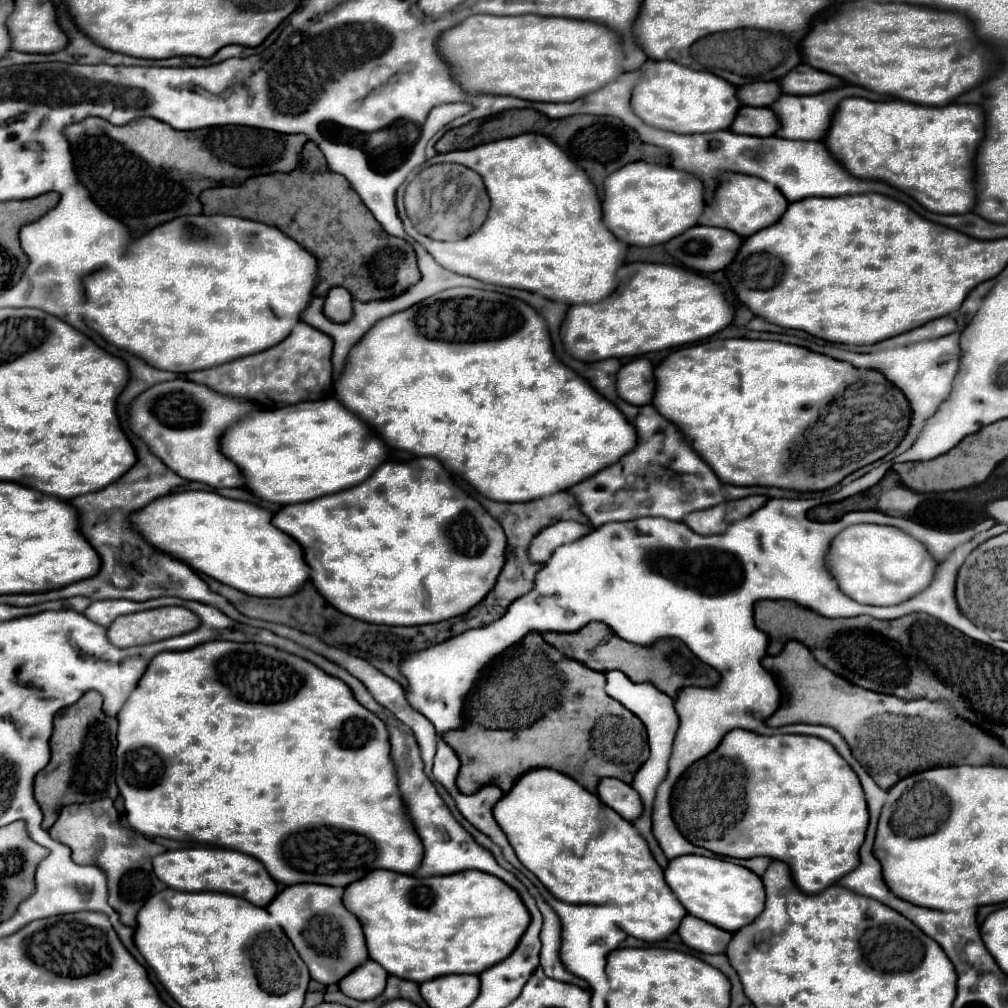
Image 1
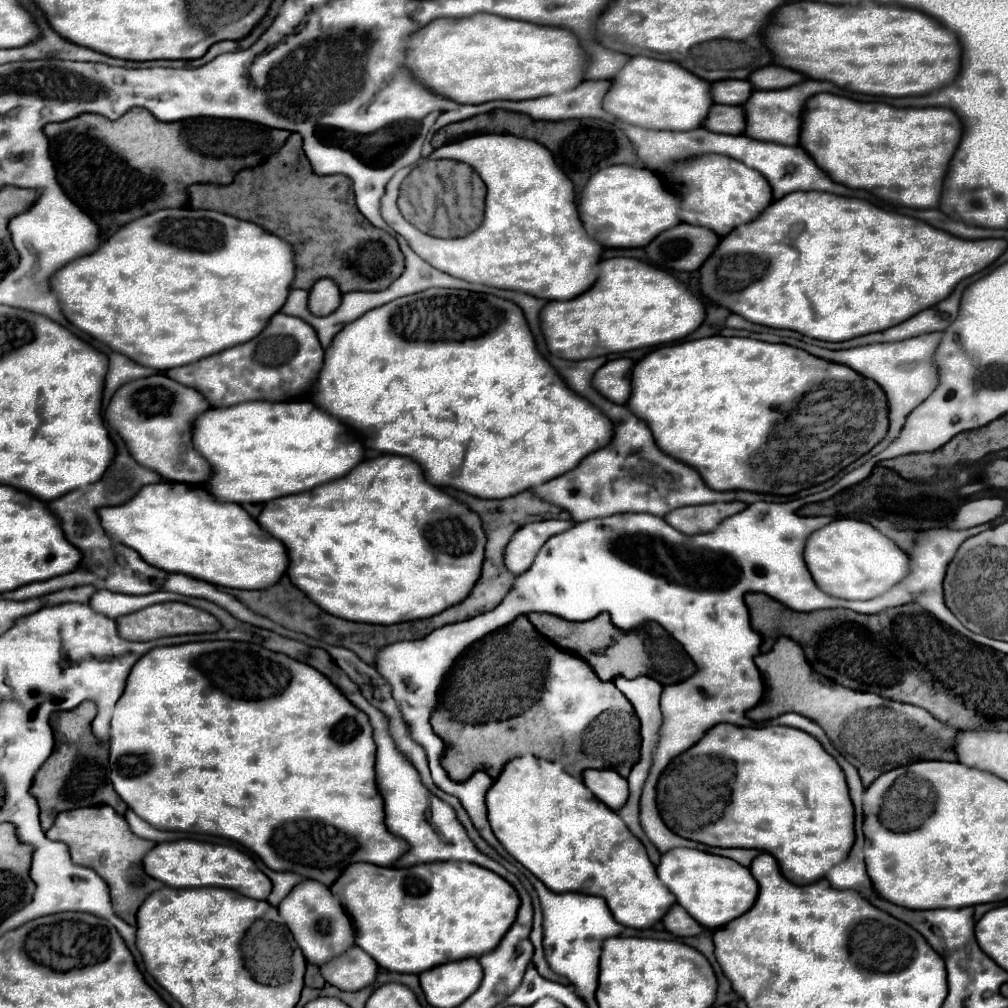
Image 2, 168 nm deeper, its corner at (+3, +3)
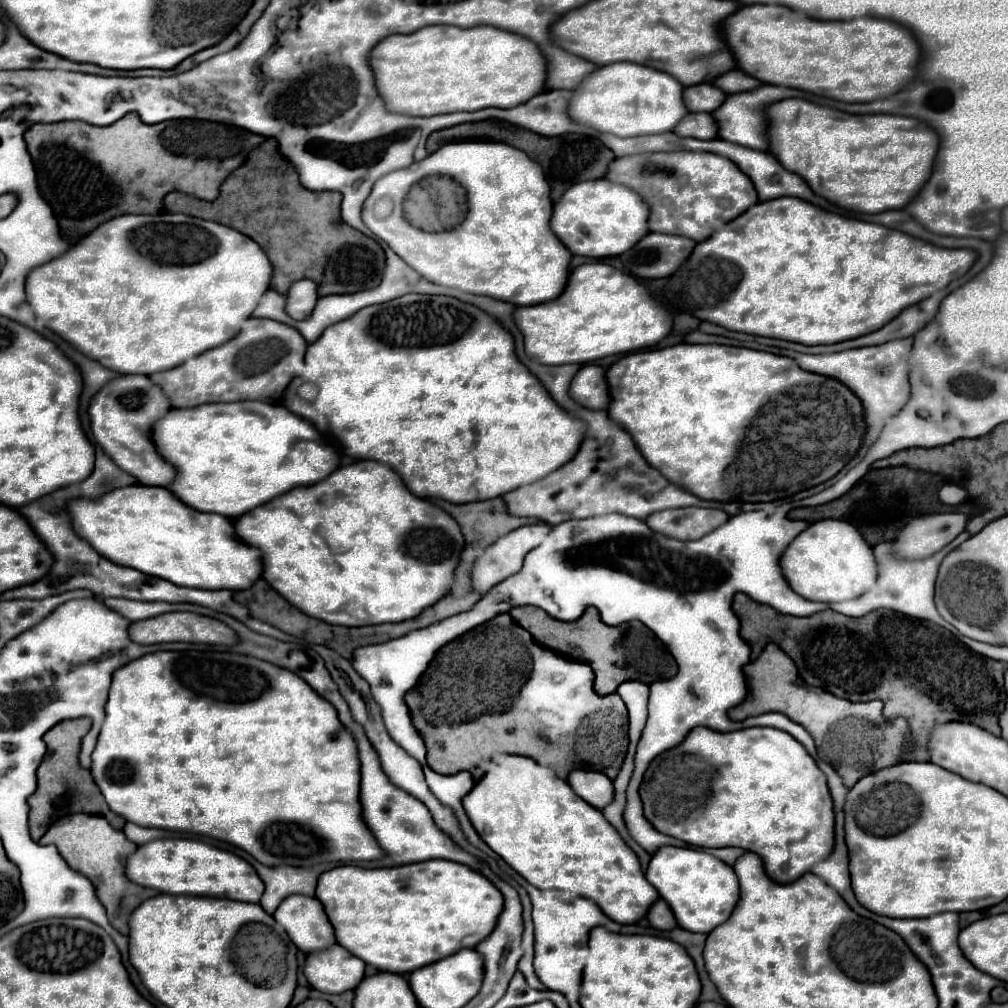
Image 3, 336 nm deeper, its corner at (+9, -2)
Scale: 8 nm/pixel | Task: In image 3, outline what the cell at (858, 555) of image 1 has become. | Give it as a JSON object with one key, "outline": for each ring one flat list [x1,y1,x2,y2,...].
{"outline":[[822,519,812,523,788,545,780,565,784,577,798,595,822,603,856,599,870,591,878,577,878,563,874,559,872,547,864,541,854,525,838,519]]}

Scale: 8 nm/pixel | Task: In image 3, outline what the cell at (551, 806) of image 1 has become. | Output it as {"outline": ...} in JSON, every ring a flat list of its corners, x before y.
{"outline":[[498,755,492,759,488,773,464,799,464,809,486,845,536,889,562,889,592,899,598,909,622,925,638,923,660,897,646,881,636,853,618,837,618,831,602,817,602,811,582,801,550,767,542,767,530,757]]}

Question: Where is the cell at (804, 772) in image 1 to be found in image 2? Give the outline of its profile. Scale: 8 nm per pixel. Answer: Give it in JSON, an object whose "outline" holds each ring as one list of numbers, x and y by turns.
{"outline":[[712,726,700,742,676,756,662,772,656,802,664,824,690,840,720,848,756,848,776,856,784,878,810,884,840,864,854,844,854,806,848,796,844,772,814,736,790,726,740,728]]}

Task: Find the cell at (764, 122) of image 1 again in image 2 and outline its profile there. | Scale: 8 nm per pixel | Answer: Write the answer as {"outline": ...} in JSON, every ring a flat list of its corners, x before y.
{"outline":[[714,104,704,120,704,128,712,132,744,132,744,110,740,106]]}

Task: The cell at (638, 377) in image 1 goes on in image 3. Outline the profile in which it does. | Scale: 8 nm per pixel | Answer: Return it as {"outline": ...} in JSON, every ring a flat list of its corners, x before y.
{"outline":[[584,365,570,385,570,395,588,409,608,409,610,389,606,371,600,365]]}

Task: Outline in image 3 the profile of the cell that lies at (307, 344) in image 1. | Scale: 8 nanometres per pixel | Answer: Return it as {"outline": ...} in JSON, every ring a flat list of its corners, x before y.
{"outline":[[252,317,246,321,242,333,238,333,234,341,228,341,218,349,210,349,174,369,154,373,150,379,166,389,166,395,178,409,246,399,278,401,282,391,302,369,306,347,308,343,298,333,298,329,280,321]]}

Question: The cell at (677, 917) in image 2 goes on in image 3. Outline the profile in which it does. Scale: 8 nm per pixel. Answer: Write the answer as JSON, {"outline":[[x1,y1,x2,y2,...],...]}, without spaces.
{"outline":[[662,899,656,901,656,903,650,907,650,911,648,911,646,917,648,917,650,925,652,925,654,929,658,929,658,931,670,931,670,929,678,927,678,923,676,923,670,907,668,907,666,901,662,901]]}

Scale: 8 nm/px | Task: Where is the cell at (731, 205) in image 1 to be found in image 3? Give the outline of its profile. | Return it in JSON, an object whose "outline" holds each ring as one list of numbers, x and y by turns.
{"outline":[[674,151,620,157,610,165,606,179,638,189,638,193,650,203,650,231,674,233,698,243,706,241,714,231,722,229,758,203,750,177,746,177,730,159,714,153]]}

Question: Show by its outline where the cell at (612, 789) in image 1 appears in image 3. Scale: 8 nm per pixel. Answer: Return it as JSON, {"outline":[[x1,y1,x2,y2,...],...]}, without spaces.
{"outline":[[572,771,568,777,572,789,596,809,604,809,614,799,612,781,598,771]]}

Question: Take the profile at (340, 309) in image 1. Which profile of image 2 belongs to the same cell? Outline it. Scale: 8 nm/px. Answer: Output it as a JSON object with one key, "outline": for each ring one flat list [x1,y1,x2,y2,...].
{"outline":[[320,278,310,288,308,310,314,316,328,316,330,312,334,312,340,306,340,300,342,300,342,294,340,294,338,286,330,278]]}

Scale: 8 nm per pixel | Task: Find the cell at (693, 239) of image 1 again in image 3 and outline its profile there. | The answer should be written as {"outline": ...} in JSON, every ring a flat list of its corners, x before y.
{"outline":[[648,233,634,249,622,253,622,263,628,273,638,279,660,279,674,275,690,257,696,241,680,235]]}

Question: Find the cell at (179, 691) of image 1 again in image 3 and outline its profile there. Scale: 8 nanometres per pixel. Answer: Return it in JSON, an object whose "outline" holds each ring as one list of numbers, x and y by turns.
{"outline":[[156,651,140,659,130,661,112,675,112,687,108,697,106,719,98,737,98,745,92,753,92,775,106,797,110,809,142,827,158,827,170,831,190,831,202,833,226,843,232,843,248,851,262,865,294,865,312,867,320,863,338,861,374,861,384,857,378,841,370,833,368,825,362,821,360,805,360,759,358,747,352,733,344,729,338,719,334,705,318,697,302,677,296,673,272,665,268,661,240,655,240,653,220,653,220,651]]}

